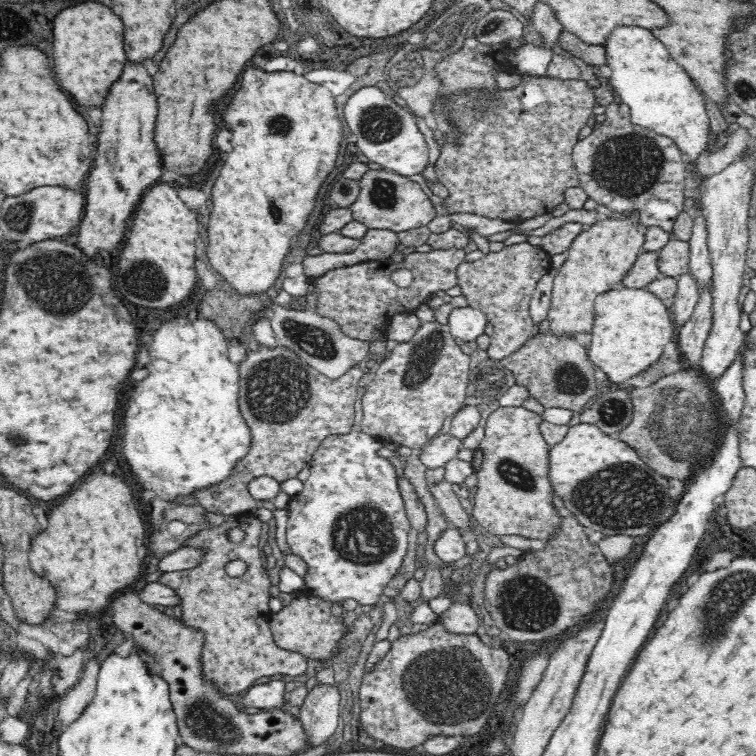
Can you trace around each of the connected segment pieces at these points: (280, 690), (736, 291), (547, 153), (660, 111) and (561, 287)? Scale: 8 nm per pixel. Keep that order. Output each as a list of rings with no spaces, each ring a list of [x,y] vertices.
[[[270,681],[268,683],[254,683],[246,692],[242,692],[240,702],[246,707],[254,706],[259,709],[278,709],[280,705],[286,705],[284,696],[284,682]]]
[[[751,158],[734,161],[719,174],[706,178],[701,188],[700,205],[705,219],[707,247],[713,272],[709,292],[713,315],[698,371],[709,382],[712,389],[736,361],[745,338],[745,332],[740,330],[740,314],[743,309],[738,306],[738,298],[740,298],[742,278],[744,278],[746,267],[746,247],[749,239],[747,219],[754,167]]]
[[[521,74],[520,82],[510,89],[494,90],[494,91],[452,91],[445,96],[446,100],[442,100],[442,113],[446,113],[449,122],[453,128],[457,128],[457,135],[453,139],[446,139],[445,143],[440,143],[441,151],[438,152],[438,159],[433,166],[428,162],[425,164],[423,176],[428,179],[438,180],[446,186],[448,196],[444,199],[446,212],[449,214],[470,213],[485,216],[491,219],[500,219],[504,222],[524,222],[525,219],[531,219],[535,216],[551,213],[554,207],[563,202],[563,192],[566,188],[578,187],[579,176],[575,170],[575,164],[572,154],[574,145],[577,143],[578,131],[587,124],[591,124],[595,114],[595,96],[587,82],[580,79],[560,80],[550,78],[550,75],[534,76],[530,74]]]
[[[621,24],[607,34],[602,45],[605,50],[605,64],[612,70],[609,83],[613,91],[618,94],[620,102],[629,107],[630,120],[638,126],[670,137],[678,145],[679,150],[690,155],[689,163],[694,163],[696,166],[696,159],[708,152],[710,126],[704,110],[704,93],[696,87],[694,80],[677,64],[666,47],[647,28]]]
[[[632,210],[620,218],[608,216],[594,221],[586,230],[578,233],[570,244],[568,258],[558,269],[552,287],[552,300],[547,314],[549,328],[556,334],[574,335],[591,332],[594,324],[594,303],[598,295],[610,289],[622,287],[621,280],[634,264],[645,241],[640,226],[640,214]]]

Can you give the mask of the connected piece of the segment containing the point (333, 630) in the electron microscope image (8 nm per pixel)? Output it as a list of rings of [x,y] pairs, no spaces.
[[[307,590],[294,598],[280,611],[273,612],[269,616],[269,627],[278,648],[299,652],[310,658],[323,659],[336,654],[336,644],[344,634],[342,619],[330,613],[330,604],[324,602],[318,596],[312,595]]]

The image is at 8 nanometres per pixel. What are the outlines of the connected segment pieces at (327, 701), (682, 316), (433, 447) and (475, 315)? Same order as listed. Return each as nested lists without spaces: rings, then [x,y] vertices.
[[[312,680],[306,698],[300,708],[299,717],[310,737],[310,746],[322,744],[330,738],[340,724],[341,690],[338,686]]]
[[[689,272],[678,276],[677,283],[676,294],[673,296],[672,305],[669,308],[676,331],[692,318],[699,301],[696,283]]]
[[[450,434],[437,435],[422,450],[419,460],[427,469],[444,467],[446,461],[452,461],[463,448],[463,440]]]
[[[468,305],[453,309],[449,314],[447,325],[454,338],[468,342],[474,341],[484,333],[487,322],[487,316],[481,310]]]

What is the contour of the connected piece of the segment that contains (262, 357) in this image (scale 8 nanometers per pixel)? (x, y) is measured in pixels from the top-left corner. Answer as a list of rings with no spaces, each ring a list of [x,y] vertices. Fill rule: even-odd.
[[[258,343],[256,350],[247,349],[246,357],[238,365],[240,373],[238,406],[250,430],[248,454],[230,469],[226,480],[192,493],[196,506],[206,511],[227,514],[230,517],[238,513],[254,512],[258,507],[258,502],[247,490],[250,480],[258,476],[270,476],[278,482],[297,478],[300,470],[309,466],[322,440],[328,436],[344,435],[355,430],[354,400],[358,398],[358,382],[364,374],[358,365],[354,365],[338,378],[331,379],[302,360],[294,350],[280,344],[270,348]],[[215,492],[218,492],[217,498],[212,497]]]

